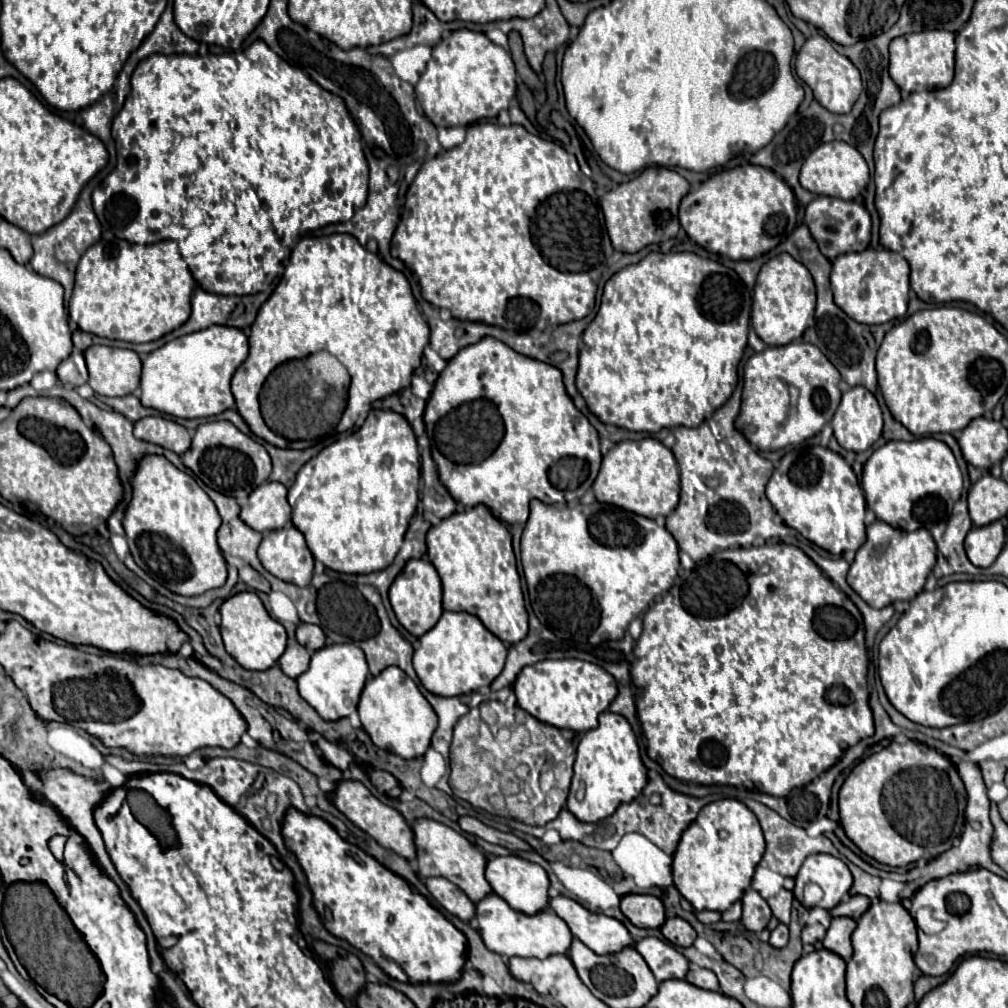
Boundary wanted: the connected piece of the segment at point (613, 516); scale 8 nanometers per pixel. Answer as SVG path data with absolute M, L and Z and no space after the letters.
M533 499L531 501L531 515L529 515L529 521L527 521L527 525L523 529L523 537L521 537L521 563L523 563L523 573L525 573L525 579L527 579L529 599L531 599L533 611L539 617L539 621L545 627L549 627L561 639L571 639L571 641L579 641L579 643L599 645L601 641L621 639L625 629L627 629L627 625L629 625L629 621L635 619L637 615L641 615L641 611L657 595L665 593L673 585L673 579L677 577L677 571L679 571L679 547L677 547L677 541L673 539L673 535L665 527L659 527L653 519L641 517L637 513L631 513L631 511L625 511L625 509L619 509L619 507L613 507L613 505L601 505L601 503L581 505L579 503L575 507L557 509L553 505L545 505L545 503Z

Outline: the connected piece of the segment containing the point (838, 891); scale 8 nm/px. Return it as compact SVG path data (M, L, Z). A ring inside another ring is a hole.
M829 853L809 855L801 865L795 877L795 889L793 889L795 899L801 903L803 903L803 887L809 881L817 883L823 889L825 895L817 905L823 909L833 909L849 893L849 887L853 885L853 877L847 865Z

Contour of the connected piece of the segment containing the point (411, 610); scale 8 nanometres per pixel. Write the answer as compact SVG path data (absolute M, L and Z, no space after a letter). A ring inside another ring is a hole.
M411 559L403 567L401 575L397 575L393 585L389 587L389 599L391 599L391 605L395 605L395 615L397 615L399 623L411 635L421 637L423 633L433 629L435 623L439 621L441 613L443 613L443 605L441 605L441 579L439 579L435 567L429 561L425 561L425 559Z

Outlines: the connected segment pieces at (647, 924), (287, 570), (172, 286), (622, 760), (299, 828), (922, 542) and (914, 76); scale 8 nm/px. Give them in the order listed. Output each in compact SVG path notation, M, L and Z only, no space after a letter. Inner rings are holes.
M625 895L621 899L621 911L635 927L643 929L661 927L667 919L663 901L653 895Z
M293 525L265 533L259 545L261 565L277 579L307 587L313 575L313 555L305 537Z
M123 239L97 241L85 251L77 265L75 289L69 301L69 317L81 331L95 333L107 339L119 339L129 343L155 341L173 329L181 327L191 313L191 293L195 279L191 277L187 263L181 259L175 241L159 241L153 245L133 245Z
M603 711L599 715L599 727L587 731L581 737L581 743L577 747L577 759L573 769L573 781L571 781L571 793L567 799L569 811L585 823L601 821L613 811L625 803L633 801L647 783L647 769L641 763L637 739L633 735L633 729L629 727L629 721L623 715ZM583 787L583 799L577 799L577 791Z
M289 809L285 813L283 837L307 875L315 909L321 913L321 921L329 933L349 941L353 947L369 955L391 979L407 983L453 983L453 979L461 979L461 971L467 959L465 935L461 935L459 929L455 929L435 907L431 907L423 895L411 893L405 879L391 873L371 855L363 853L357 845L341 839L337 831L323 819L299 813L297 809Z
M875 521L867 527L867 541L859 547L855 561L847 573L847 583L871 607L887 607L893 601L911 601L923 591L925 579L935 565L937 545L927 529L901 531L885 521Z
M919 31L919 33L909 33L895 37L891 41L891 59L889 59L889 75L897 83L899 89L905 91L917 91L919 87L925 89L941 89L947 87L953 81L953 67L955 67L955 35L951 31Z

